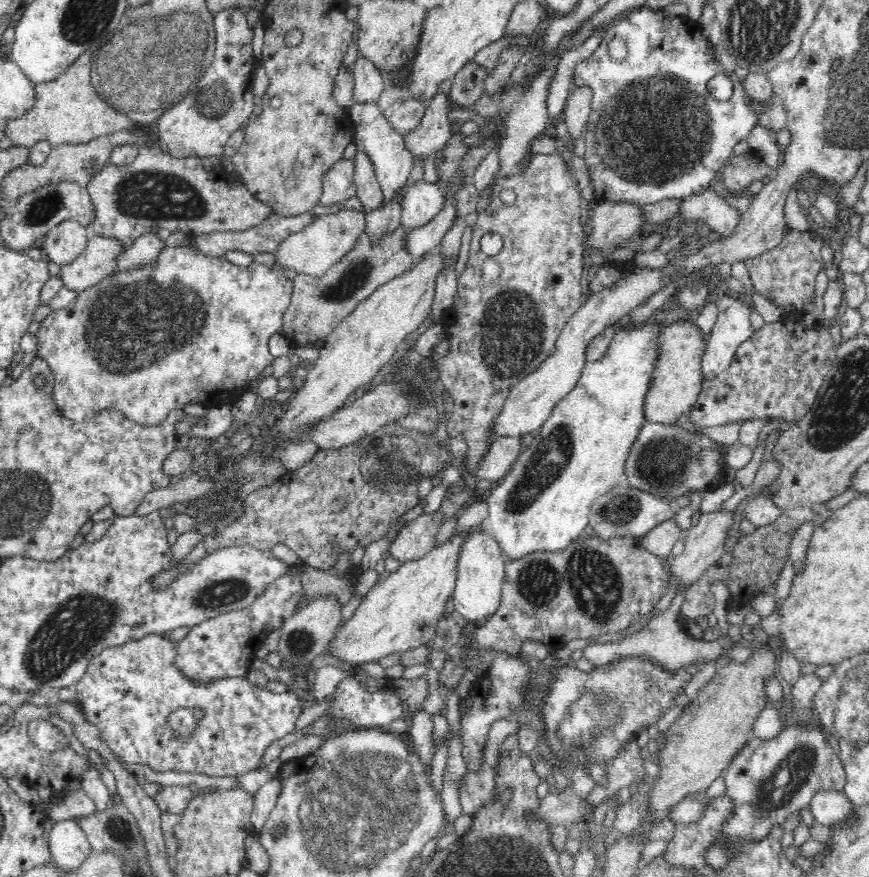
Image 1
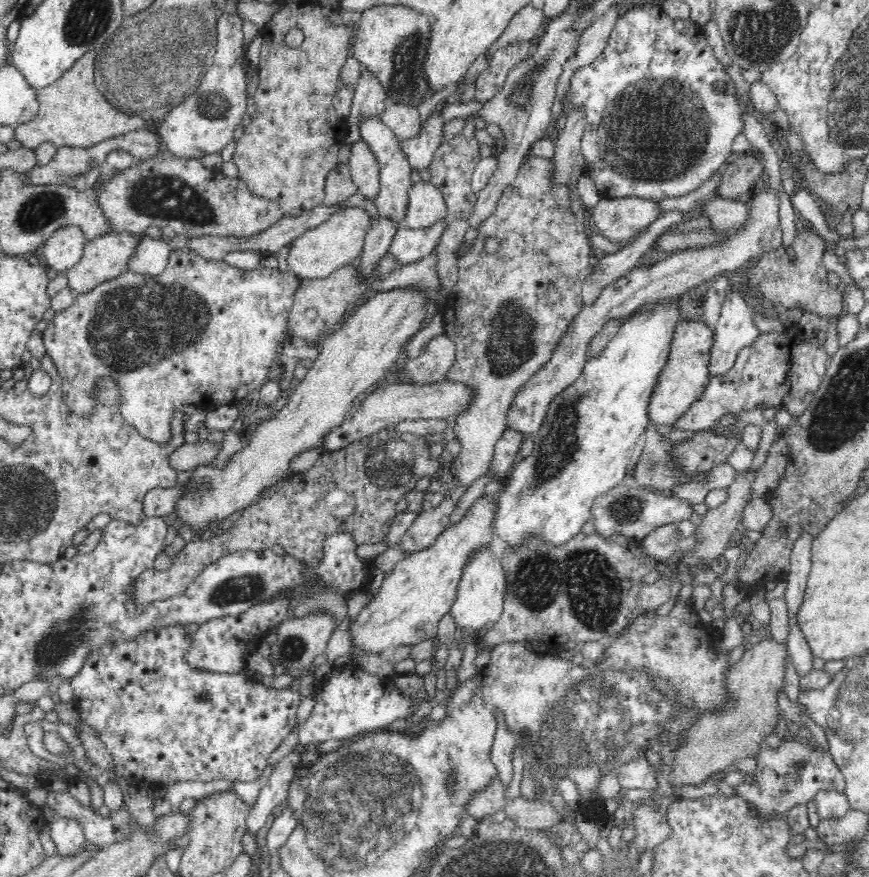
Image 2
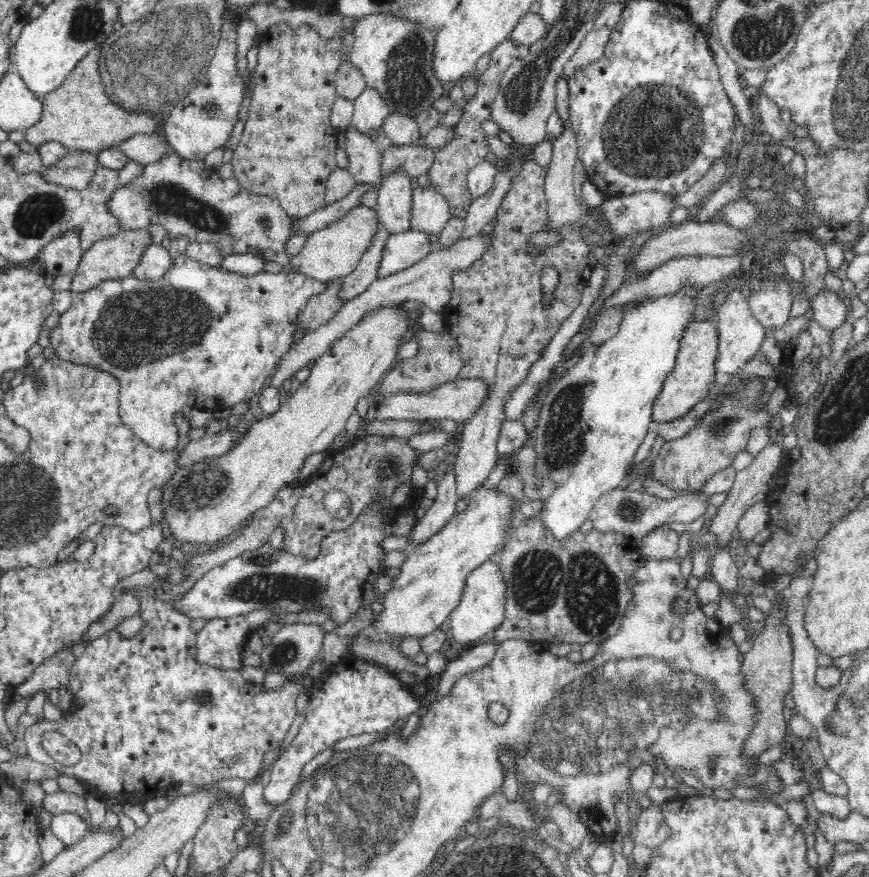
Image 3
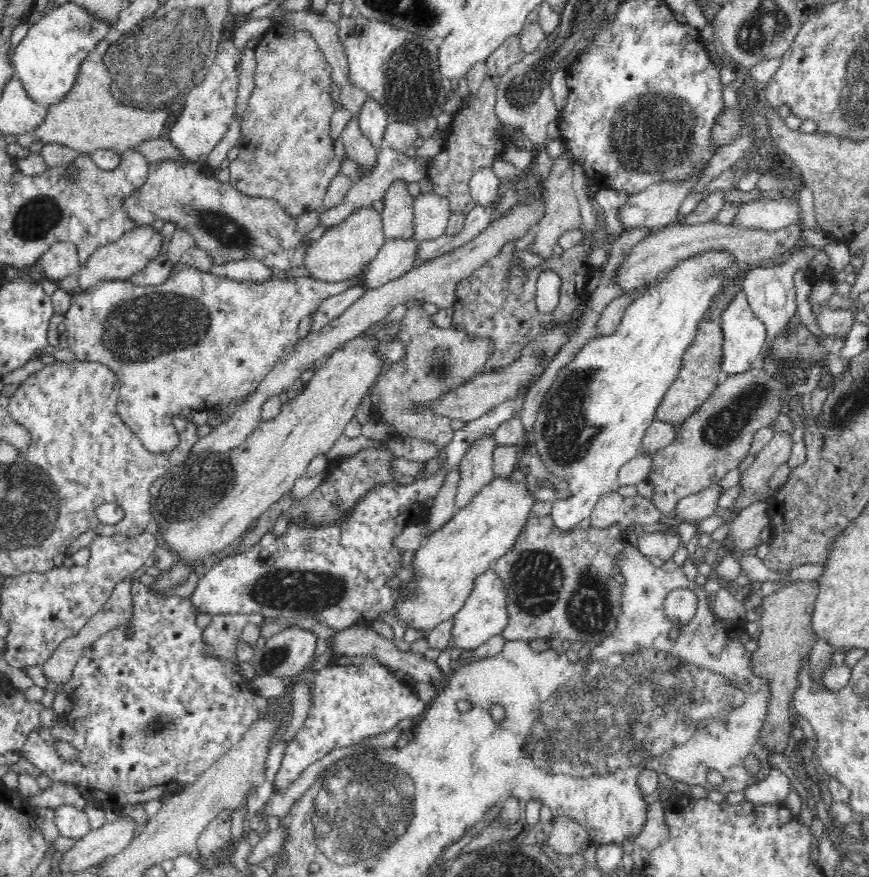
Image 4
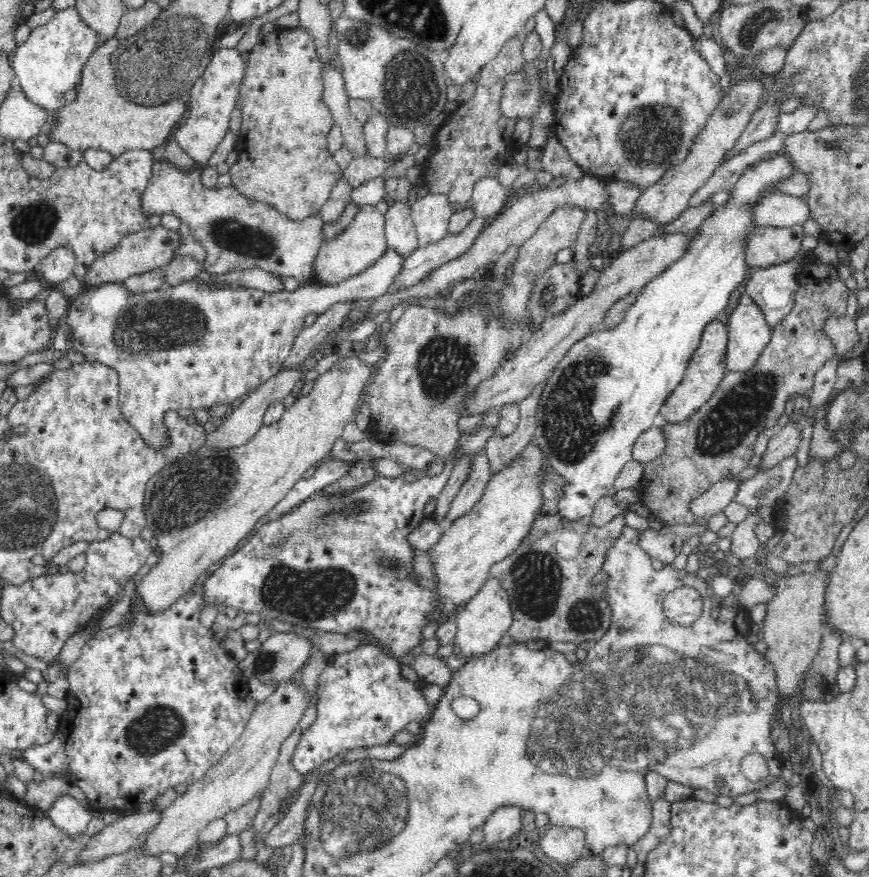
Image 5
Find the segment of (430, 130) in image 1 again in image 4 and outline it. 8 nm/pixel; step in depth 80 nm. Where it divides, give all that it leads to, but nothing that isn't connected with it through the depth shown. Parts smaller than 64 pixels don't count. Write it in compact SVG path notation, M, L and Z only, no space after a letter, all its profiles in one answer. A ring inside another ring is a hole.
M382 149L377 152L377 164L375 169L370 174L356 180L349 188L344 200L332 209L322 210L319 218L319 224L322 226L332 226L340 224L349 214L357 211L362 207L372 207L374 202L378 202L384 198L385 192L389 189L390 184L396 179L402 179L407 183L419 182L424 179L427 174L427 164L430 163L430 158L409 158L404 153L397 152L396 150Z

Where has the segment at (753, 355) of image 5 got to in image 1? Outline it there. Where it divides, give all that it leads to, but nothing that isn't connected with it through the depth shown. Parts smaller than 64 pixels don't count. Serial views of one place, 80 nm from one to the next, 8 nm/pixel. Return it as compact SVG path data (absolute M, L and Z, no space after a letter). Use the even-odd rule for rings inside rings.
M725 293L716 300L718 307L718 318L713 326L712 332L706 335L703 353L700 359L700 370L704 380L708 381L719 375L725 368L730 366L734 358L737 346L749 339L754 327L750 323L752 308L747 301Z

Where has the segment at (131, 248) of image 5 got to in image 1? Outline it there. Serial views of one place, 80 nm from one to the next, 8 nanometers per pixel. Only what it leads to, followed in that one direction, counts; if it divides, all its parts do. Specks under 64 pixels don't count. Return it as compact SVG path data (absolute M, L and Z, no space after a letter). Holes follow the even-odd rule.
M91 234L84 250L82 250L82 252L73 261L61 264L60 268L58 268L57 276L62 280L64 287L68 288L72 292L86 290L88 287L92 287L94 284L100 282L105 275L110 275L116 272L115 256L118 253L122 252L117 240Z

